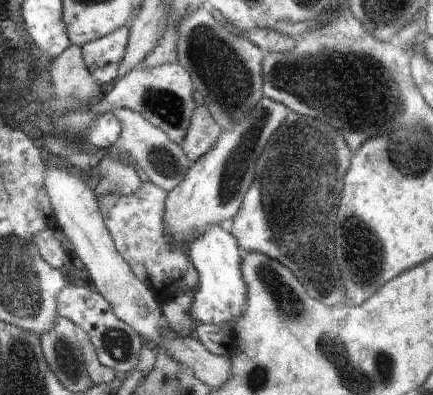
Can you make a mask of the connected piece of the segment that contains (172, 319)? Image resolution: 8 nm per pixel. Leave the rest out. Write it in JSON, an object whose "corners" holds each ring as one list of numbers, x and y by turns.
{"corners":[[195,291,183,292,172,299,166,299,163,304,165,324,169,330,183,337,194,336,197,326,191,317,190,309]]}

